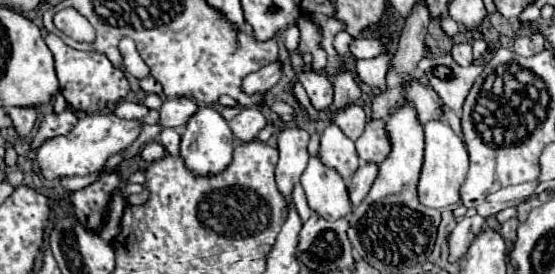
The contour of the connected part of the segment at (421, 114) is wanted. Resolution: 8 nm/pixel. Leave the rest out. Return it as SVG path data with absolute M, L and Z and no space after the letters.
M412 79L410 83L406 83L402 99L410 99L410 103L414 103L418 121L422 125L426 125L430 119L444 117L444 103L438 99L438 95L434 95L430 83L420 83L418 79Z

